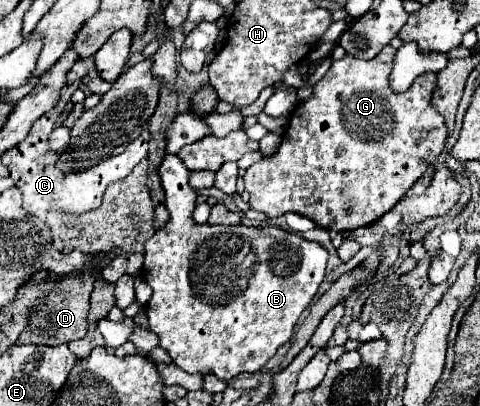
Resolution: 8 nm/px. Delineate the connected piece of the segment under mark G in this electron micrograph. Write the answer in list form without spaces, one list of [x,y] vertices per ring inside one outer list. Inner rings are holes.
[[[385,46],[373,60],[345,56],[331,64],[329,72],[313,86],[311,98],[293,110],[279,150],[247,168],[243,180],[251,194],[249,204],[253,210],[265,212],[271,218],[295,212],[311,218],[321,228],[347,232],[373,224],[425,174],[427,166],[443,152],[449,136],[445,118],[431,102],[437,88],[437,72],[417,76],[407,92],[397,94],[389,86],[395,52],[395,48]]]

